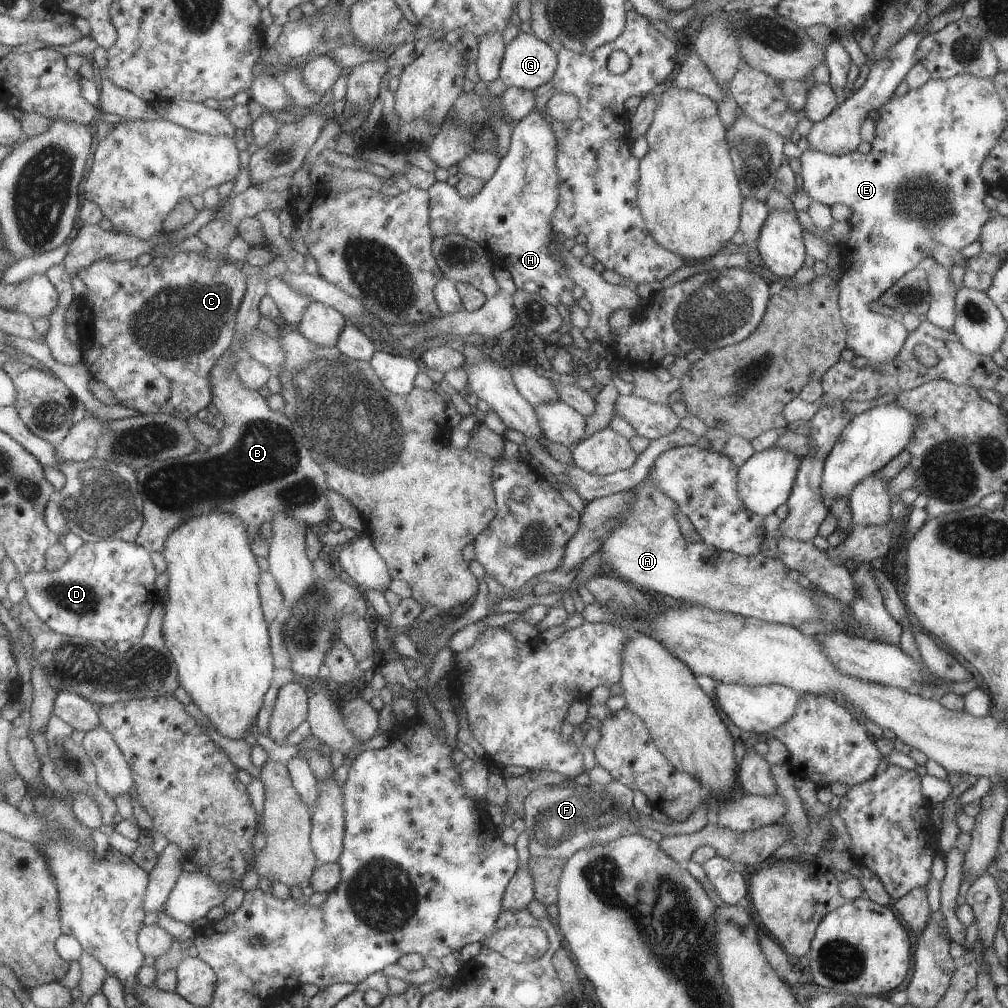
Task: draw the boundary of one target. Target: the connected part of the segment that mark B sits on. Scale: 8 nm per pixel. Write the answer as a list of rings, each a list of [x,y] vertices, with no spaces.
[[[227,345],[223,354],[217,359],[216,365],[209,372],[209,386],[211,387],[212,408],[225,422],[223,429],[221,430],[222,441],[206,451],[195,451],[186,457],[177,457],[174,459],[167,459],[166,461],[155,461],[152,465],[145,468],[133,469],[136,477],[138,478],[138,489],[141,491],[142,499],[144,500],[144,517],[145,522],[136,543],[144,546],[149,552],[160,552],[163,554],[164,546],[166,545],[166,538],[172,533],[172,530],[178,529],[178,526],[185,524],[191,517],[196,517],[202,514],[210,513],[211,511],[225,511],[231,514],[239,515],[248,526],[248,533],[250,541],[253,540],[253,536],[260,533],[259,528],[263,522],[269,522],[272,524],[277,513],[284,512],[295,516],[298,521],[307,524],[307,526],[317,527],[321,523],[327,524],[331,519],[330,502],[328,499],[329,483],[327,480],[326,472],[324,468],[311,456],[309,448],[303,444],[305,442],[305,436],[301,432],[301,428],[293,420],[291,420],[283,411],[276,411],[272,409],[272,406],[268,403],[268,400],[261,396],[256,390],[251,390],[241,380],[240,374],[237,372],[236,364],[240,360],[241,355],[236,353],[236,350]]]

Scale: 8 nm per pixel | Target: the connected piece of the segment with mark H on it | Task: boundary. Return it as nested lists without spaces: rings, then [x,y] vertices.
[[[536,108],[532,113],[529,113],[525,118],[522,118],[511,130],[511,145],[509,147],[508,153],[501,159],[500,167],[496,172],[496,175],[487,182],[483,187],[483,190],[474,197],[467,198],[464,197],[456,185],[451,185],[446,181],[437,181],[428,191],[430,192],[430,208],[433,210],[430,214],[431,226],[434,237],[444,237],[447,235],[463,235],[467,238],[473,239],[477,244],[487,248],[487,252],[492,257],[493,262],[496,266],[506,267],[513,278],[514,284],[517,289],[527,291],[528,293],[542,296],[547,302],[550,302],[553,306],[559,306],[563,304],[568,309],[573,307],[576,302],[576,296],[574,295],[574,289],[577,284],[573,280],[573,277],[568,273],[569,265],[564,261],[563,257],[560,257],[560,252],[558,251],[558,244],[554,243],[554,238],[556,237],[556,232],[553,228],[553,217],[560,205],[560,170],[557,166],[558,159],[558,141],[555,140],[555,132],[553,132],[553,124],[551,120],[547,118],[547,108],[546,113],[539,112],[539,108]]]

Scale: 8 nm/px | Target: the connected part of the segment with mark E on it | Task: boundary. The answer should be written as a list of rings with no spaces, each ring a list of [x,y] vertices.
[[[955,75],[946,79],[929,79],[916,89],[907,89],[906,93],[901,96],[891,95],[885,104],[879,106],[877,114],[879,117],[875,120],[874,139],[870,143],[869,152],[866,154],[857,154],[856,151],[841,155],[840,157],[824,156],[820,153],[811,154],[809,151],[803,151],[798,157],[800,162],[800,177],[802,188],[807,192],[813,201],[819,201],[827,206],[836,205],[837,203],[848,206],[851,210],[851,216],[848,218],[850,230],[848,239],[843,248],[845,258],[841,258],[841,274],[838,282],[838,305],[841,320],[846,328],[846,346],[854,352],[854,356],[863,356],[868,360],[867,365],[874,367],[885,364],[888,360],[894,359],[894,354],[900,349],[903,341],[906,339],[908,331],[901,324],[901,320],[895,320],[891,317],[880,315],[869,309],[869,303],[878,300],[878,298],[889,288],[892,287],[898,278],[911,269],[917,267],[920,260],[926,256],[932,255],[935,250],[935,244],[960,250],[969,246],[971,242],[979,240],[981,227],[992,217],[989,216],[989,209],[983,204],[983,197],[986,195],[985,189],[988,185],[980,175],[981,163],[985,160],[992,146],[998,141],[1000,134],[1005,128],[1007,113],[991,79],[985,77],[974,77],[973,75]]]

